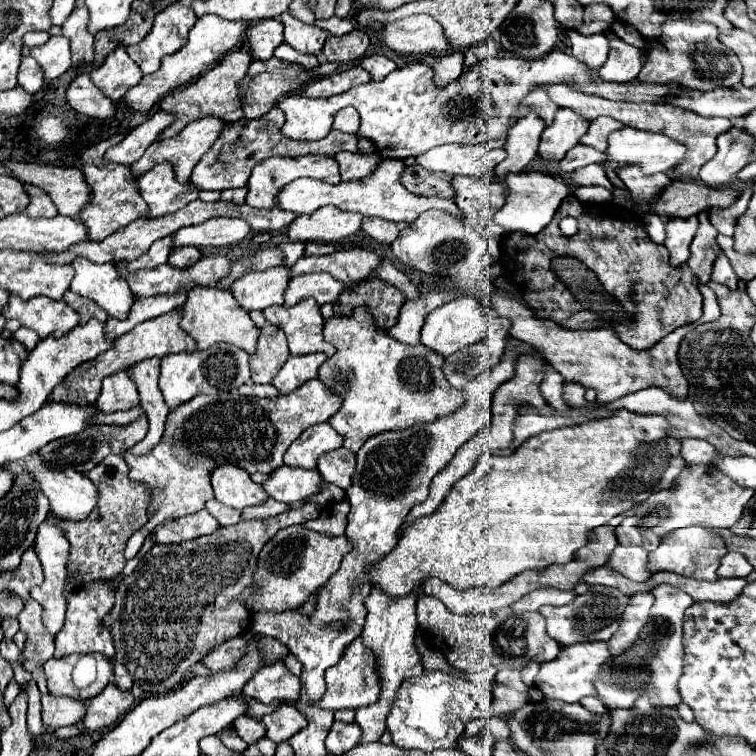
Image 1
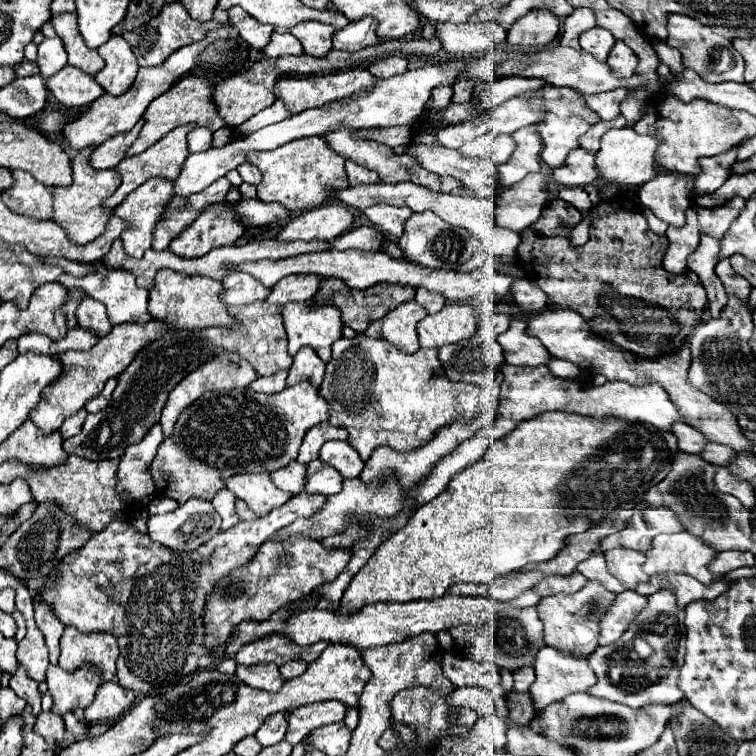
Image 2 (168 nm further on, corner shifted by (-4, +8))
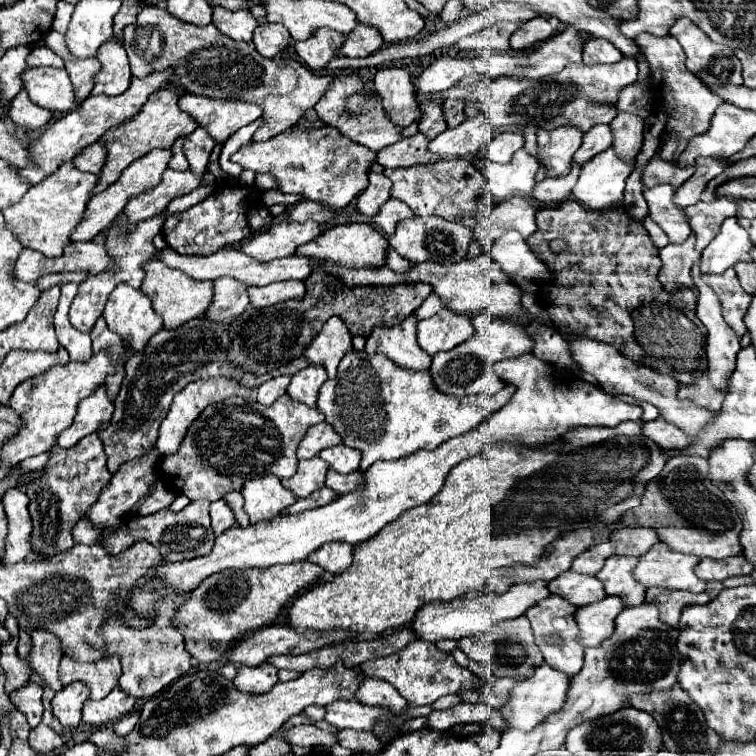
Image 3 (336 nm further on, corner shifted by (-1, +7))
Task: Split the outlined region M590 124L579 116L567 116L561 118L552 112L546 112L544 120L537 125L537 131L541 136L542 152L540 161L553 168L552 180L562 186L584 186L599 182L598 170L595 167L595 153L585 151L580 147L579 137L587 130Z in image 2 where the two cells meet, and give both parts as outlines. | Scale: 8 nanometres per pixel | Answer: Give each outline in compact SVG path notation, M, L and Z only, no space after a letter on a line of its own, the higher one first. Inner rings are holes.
M546 112L544 120L537 125L542 141L540 161L553 169L563 165L569 151L580 147L579 137L589 128L589 122L579 116L561 118Z
M581 147L569 151L563 165L554 168L552 180L562 186L584 186L599 182L595 153Z

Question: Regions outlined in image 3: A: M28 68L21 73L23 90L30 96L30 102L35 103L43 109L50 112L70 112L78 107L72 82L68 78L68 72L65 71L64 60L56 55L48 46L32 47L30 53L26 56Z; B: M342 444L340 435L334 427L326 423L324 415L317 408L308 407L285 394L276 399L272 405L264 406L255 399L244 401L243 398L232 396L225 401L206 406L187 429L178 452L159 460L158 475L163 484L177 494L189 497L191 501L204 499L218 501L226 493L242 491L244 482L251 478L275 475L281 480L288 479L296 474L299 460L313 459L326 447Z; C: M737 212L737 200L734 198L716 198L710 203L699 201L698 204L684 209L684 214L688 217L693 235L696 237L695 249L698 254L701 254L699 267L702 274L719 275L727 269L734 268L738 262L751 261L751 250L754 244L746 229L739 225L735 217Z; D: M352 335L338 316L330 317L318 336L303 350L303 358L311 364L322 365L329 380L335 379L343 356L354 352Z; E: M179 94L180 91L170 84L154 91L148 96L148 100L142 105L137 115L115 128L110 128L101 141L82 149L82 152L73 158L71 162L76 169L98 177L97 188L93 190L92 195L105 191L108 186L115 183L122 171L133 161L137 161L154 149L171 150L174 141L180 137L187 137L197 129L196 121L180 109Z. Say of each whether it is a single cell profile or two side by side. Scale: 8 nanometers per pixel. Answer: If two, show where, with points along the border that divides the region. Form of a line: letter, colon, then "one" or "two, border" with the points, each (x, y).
A: two, border (28, 68), (47, 65), (63, 69)
B: two, border (324, 420), (311, 426), (297, 444), (295, 455), (298, 460)
C: two, border (734, 217), (728, 216), (721, 223), (718, 232), (701, 250), (701, 253)
D: one
E: two, border (99, 141), (104, 147), (105, 158), (99, 173), (96, 175)

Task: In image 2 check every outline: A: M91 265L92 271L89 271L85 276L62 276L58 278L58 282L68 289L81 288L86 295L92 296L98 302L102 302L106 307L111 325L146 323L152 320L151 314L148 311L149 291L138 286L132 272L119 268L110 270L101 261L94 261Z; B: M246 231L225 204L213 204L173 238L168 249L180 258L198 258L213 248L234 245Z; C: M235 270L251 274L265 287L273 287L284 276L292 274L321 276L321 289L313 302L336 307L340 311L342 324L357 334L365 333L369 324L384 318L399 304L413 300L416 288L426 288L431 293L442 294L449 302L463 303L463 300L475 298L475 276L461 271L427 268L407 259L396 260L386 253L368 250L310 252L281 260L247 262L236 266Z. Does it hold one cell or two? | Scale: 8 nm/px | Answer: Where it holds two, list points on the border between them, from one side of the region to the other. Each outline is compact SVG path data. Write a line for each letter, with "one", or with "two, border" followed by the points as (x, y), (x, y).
A: one
B: one
C: two, border (322, 279), (340, 278), (357, 289), (380, 282), (401, 283), (411, 285), (415, 289)

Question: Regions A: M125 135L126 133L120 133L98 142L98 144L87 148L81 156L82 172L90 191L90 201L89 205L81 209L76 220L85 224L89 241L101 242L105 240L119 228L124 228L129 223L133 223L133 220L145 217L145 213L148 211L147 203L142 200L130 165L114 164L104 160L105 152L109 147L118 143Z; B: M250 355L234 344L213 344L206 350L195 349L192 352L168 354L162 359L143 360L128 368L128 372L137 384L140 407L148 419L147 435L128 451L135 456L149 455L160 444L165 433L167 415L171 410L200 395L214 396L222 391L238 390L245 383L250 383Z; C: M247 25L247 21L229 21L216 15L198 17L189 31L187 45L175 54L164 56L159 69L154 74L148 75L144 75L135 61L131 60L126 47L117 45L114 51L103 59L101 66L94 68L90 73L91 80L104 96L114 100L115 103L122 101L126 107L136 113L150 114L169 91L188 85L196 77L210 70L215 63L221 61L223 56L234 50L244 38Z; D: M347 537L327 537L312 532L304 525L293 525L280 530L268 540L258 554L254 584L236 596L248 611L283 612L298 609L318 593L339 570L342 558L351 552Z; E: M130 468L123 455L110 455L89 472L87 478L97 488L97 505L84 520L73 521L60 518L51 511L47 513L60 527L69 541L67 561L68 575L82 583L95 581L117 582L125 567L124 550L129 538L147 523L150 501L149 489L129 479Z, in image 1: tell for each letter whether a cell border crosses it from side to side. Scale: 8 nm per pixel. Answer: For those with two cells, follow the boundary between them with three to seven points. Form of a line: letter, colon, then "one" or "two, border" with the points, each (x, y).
A: one
B: two, border (161, 359), (157, 385), (165, 405), (170, 410)
C: two, border (143, 74), (140, 80), (120, 100)
D: one
E: one

